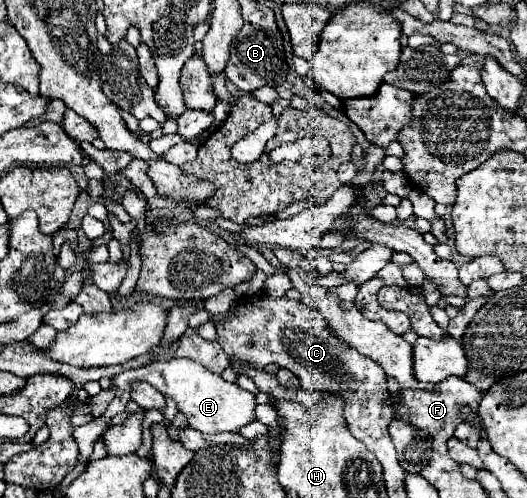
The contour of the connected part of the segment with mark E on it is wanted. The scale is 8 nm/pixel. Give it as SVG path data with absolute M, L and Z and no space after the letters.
M172 358L164 364L150 364L150 366L142 366L142 368L136 368L136 370L126 370L126 372L122 372L114 378L116 396L110 402L110 406L106 408L106 412L102 414L102 418L98 418L94 422L88 422L88 424L84 424L84 426L80 426L72 432L74 438L82 438L82 444L78 444L78 448L80 448L80 454L82 454L84 460L88 460L88 456L92 454L92 446L94 446L96 438L108 428L108 420L126 410L126 402L130 400L130 384L134 380L144 380L144 382L152 384L156 390L160 390L164 396L172 396L178 404L178 410L186 414L190 428L200 430L204 434L240 432L242 426L256 420L256 416L254 416L256 400L250 392L242 390L236 384L230 384L230 382L222 380L222 376L216 376L216 374L208 372L202 364L196 364L188 358Z

